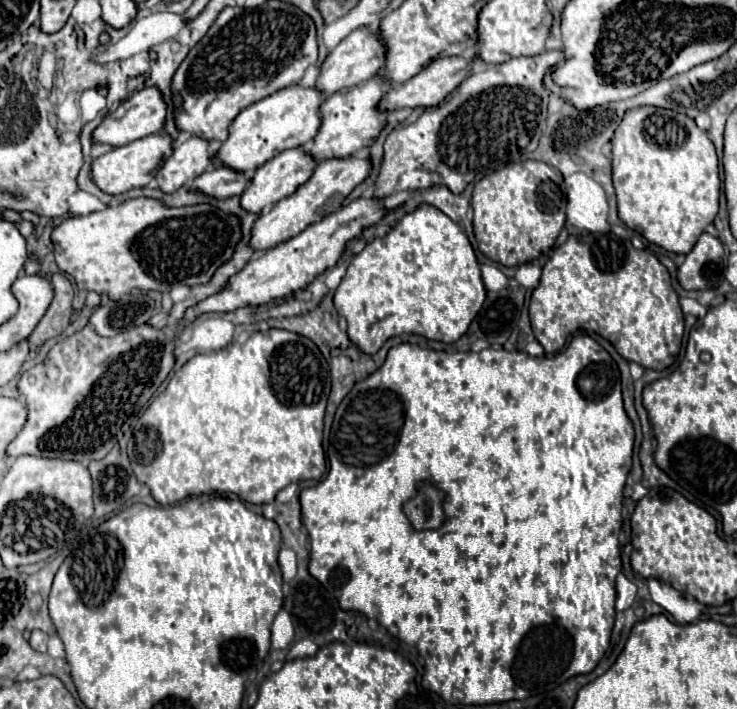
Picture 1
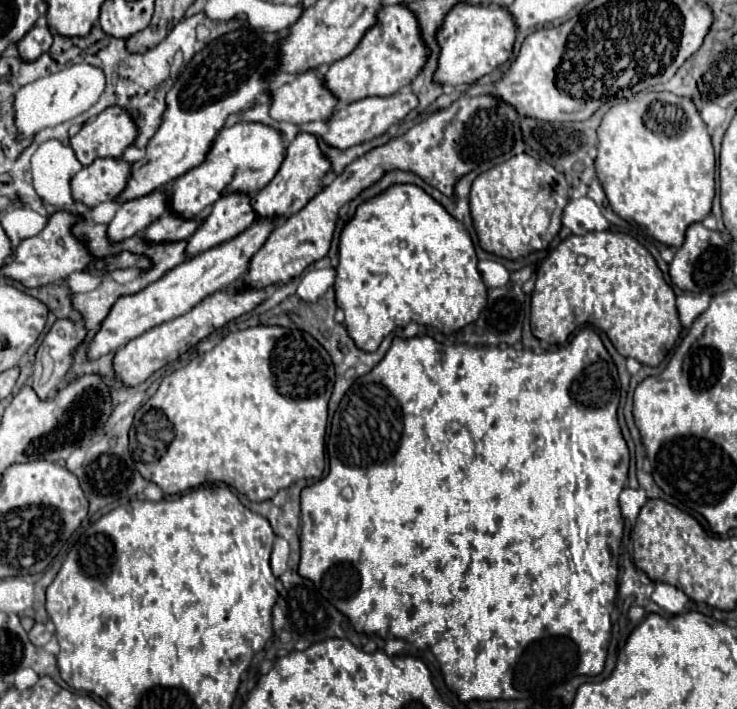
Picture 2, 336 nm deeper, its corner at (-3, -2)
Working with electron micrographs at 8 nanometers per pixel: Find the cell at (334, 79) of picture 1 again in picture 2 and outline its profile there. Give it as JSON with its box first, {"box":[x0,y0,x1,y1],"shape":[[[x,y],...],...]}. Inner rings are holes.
{"box":[268,70,337,124],"shape":[[[309,70],[305,74],[278,74],[271,82],[268,91],[271,94],[269,116],[275,122],[291,122],[291,124],[307,124],[315,120],[327,120],[337,104],[337,98],[323,86],[323,78],[317,72]]]}

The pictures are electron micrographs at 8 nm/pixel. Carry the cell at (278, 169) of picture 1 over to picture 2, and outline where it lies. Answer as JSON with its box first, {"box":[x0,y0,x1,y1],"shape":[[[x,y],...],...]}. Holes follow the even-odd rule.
{"box":[185,194,255,256],"shape":[[[227,194],[219,198],[207,218],[199,224],[195,234],[187,240],[185,256],[197,256],[213,246],[219,246],[255,222],[255,212],[251,210],[251,196],[247,194]]]}

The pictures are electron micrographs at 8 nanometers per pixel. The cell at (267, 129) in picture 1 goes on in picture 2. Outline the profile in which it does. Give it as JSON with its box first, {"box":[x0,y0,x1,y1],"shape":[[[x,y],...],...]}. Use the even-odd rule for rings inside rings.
{"box":[171,122,285,220],"shape":[[[237,122],[231,128],[221,128],[205,160],[171,182],[171,210],[173,214],[191,220],[201,216],[225,194],[241,192],[253,196],[273,180],[283,158],[285,158],[283,136],[273,126]]]}

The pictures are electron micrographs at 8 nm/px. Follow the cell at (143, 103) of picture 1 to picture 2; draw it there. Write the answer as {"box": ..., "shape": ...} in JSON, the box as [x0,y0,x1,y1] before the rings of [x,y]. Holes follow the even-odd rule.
{"box":[69,106,137,166],"shape":[[[109,106],[69,140],[77,160],[89,166],[95,158],[119,158],[137,138],[133,118],[119,106]]]}

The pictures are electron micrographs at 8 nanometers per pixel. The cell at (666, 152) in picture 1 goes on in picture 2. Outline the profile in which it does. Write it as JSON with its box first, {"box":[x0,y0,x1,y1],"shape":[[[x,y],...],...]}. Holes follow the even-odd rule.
{"box":[595,92,715,248],"shape":[[[647,92],[641,100],[611,106],[597,128],[597,138],[595,172],[613,212],[627,222],[633,220],[645,226],[655,240],[679,248],[687,226],[701,222],[711,212],[711,200],[715,196],[713,144],[693,100],[671,92]]]}

